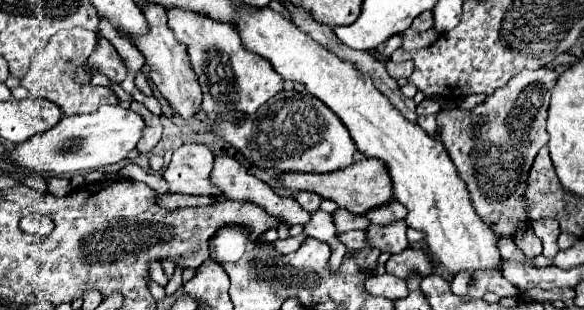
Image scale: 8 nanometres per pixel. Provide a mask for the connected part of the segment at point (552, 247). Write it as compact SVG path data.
M545 219L545 221L537 221L531 223L531 229L535 231L535 235L543 241L543 255L545 257L555 257L559 247L557 247L557 237L559 237L559 223L553 219Z

